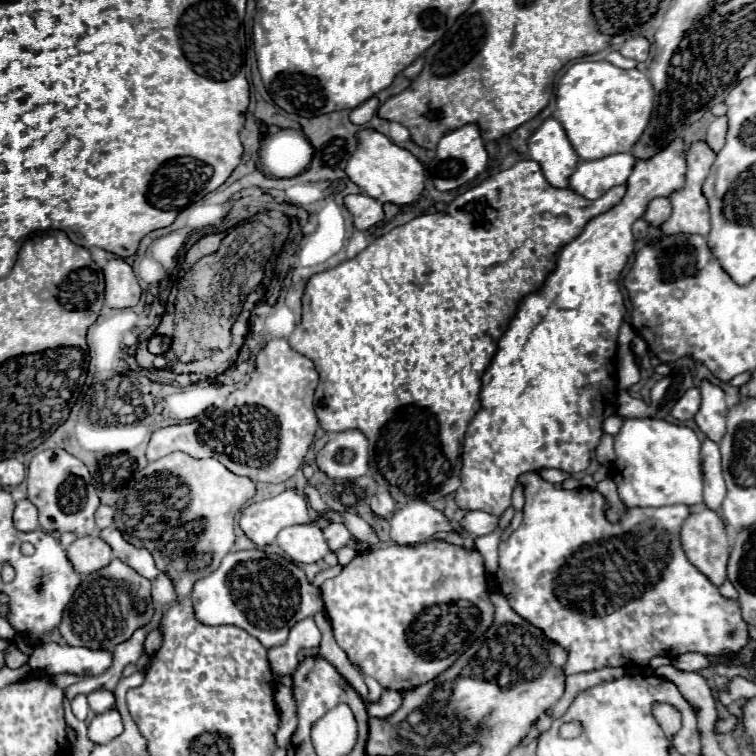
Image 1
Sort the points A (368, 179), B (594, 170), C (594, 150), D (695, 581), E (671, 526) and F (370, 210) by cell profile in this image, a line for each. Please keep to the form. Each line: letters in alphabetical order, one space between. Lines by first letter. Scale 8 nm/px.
A
B
C
D E
F

